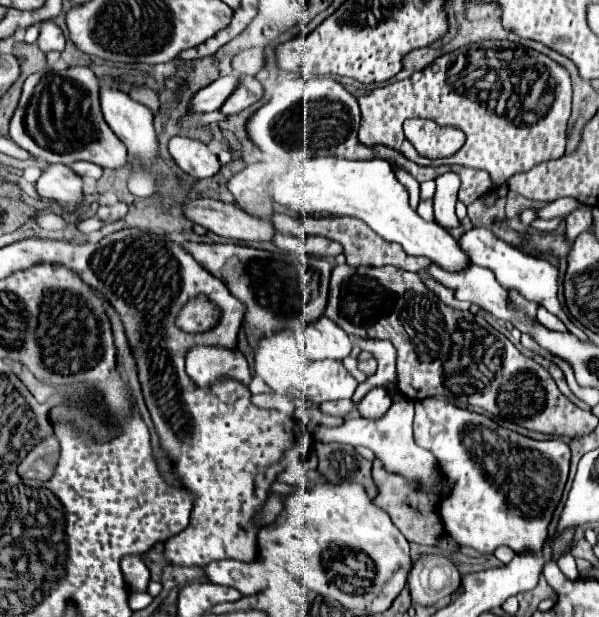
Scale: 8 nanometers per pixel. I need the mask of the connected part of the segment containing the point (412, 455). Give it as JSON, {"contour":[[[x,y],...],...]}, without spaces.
{"contour":[[[394,401],[392,407],[388,409],[388,413],[378,419],[364,419],[364,417],[346,417],[342,425],[338,427],[324,427],[318,425],[316,427],[316,441],[320,443],[350,443],[350,445],[366,445],[374,451],[374,455],[378,459],[384,461],[384,467],[392,473],[398,473],[402,477],[406,477],[410,483],[416,483],[424,489],[432,491],[432,483],[434,483],[434,491],[438,491],[440,497],[444,497],[444,487],[446,481],[440,479],[440,467],[436,457],[426,451],[424,447],[418,447],[414,437],[412,437],[412,421],[414,421],[414,403],[412,401]]]}

